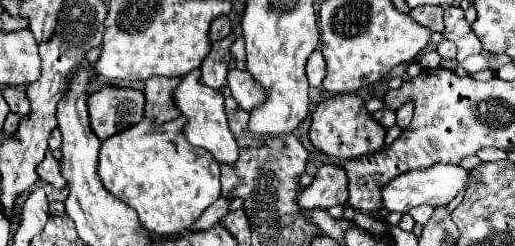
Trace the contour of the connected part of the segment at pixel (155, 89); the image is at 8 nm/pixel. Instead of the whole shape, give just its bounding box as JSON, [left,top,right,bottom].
[145,77,181,125]

